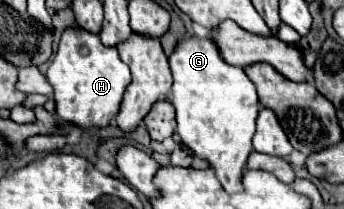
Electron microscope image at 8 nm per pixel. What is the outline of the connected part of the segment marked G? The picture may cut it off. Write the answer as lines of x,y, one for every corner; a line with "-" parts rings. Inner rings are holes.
210,36
180,38
174,52
168,56
168,62
172,68
172,76
174,76
170,102
176,108
176,122
178,122
176,132
180,134
182,144
188,146
194,156
210,162
210,166
216,170
216,176
220,178
222,186
228,192
242,190
240,176
246,168
246,158
252,152
252,136
256,130
256,116
262,108
262,106
258,106
258,96
256,96
256,88
254,88
252,80
246,76
244,68
230,66
222,60
220,48
216,48
216,42

